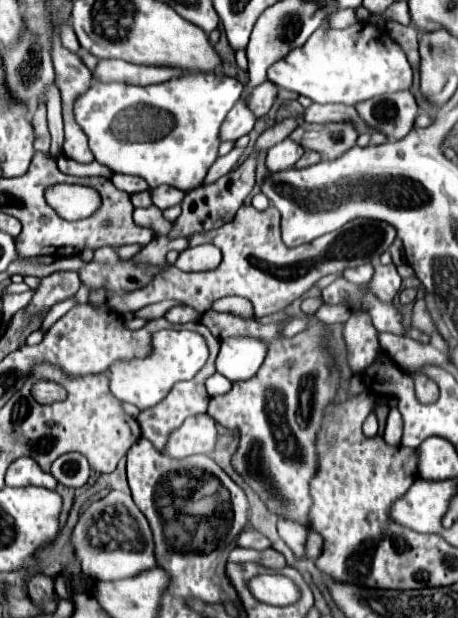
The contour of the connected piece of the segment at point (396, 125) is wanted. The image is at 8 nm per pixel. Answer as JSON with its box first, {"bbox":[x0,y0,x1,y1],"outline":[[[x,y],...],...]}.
{"bbox":[357,91,419,141],"outline":[[[399,91],[359,103],[357,113],[373,131],[383,133],[389,141],[399,141],[413,129],[419,107],[411,91]]]}

